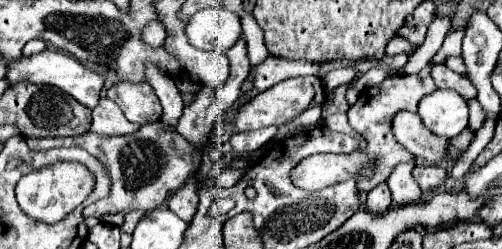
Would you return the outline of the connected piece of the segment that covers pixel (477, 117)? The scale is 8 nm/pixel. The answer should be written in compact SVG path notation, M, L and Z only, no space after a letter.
M468 100L468 108L470 108L470 128L474 132L478 132L484 124L484 110L480 108L480 102L478 100Z

